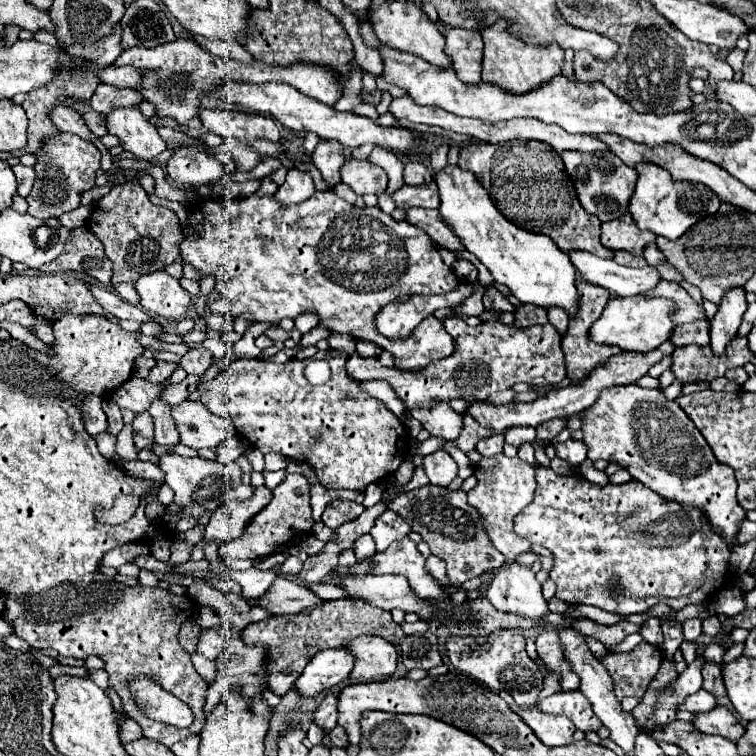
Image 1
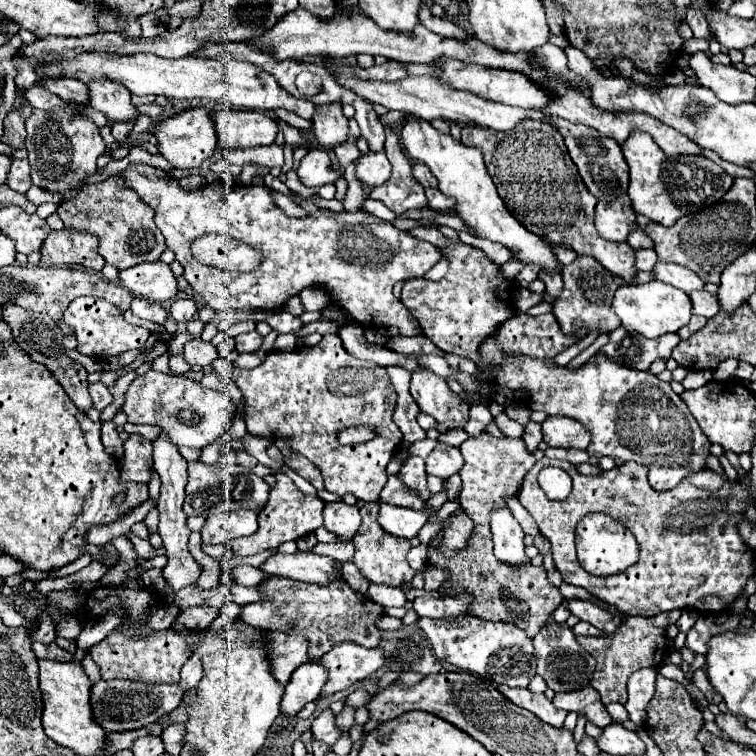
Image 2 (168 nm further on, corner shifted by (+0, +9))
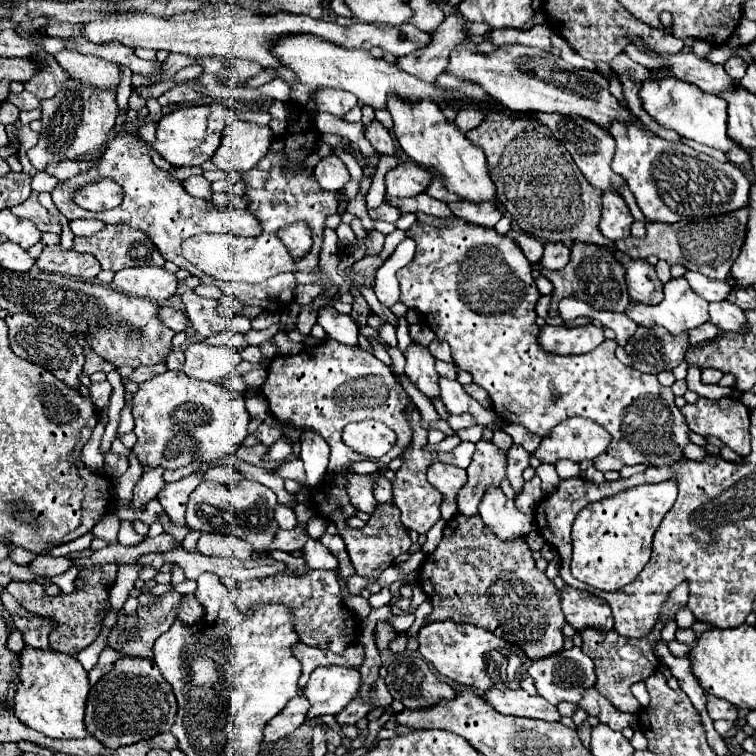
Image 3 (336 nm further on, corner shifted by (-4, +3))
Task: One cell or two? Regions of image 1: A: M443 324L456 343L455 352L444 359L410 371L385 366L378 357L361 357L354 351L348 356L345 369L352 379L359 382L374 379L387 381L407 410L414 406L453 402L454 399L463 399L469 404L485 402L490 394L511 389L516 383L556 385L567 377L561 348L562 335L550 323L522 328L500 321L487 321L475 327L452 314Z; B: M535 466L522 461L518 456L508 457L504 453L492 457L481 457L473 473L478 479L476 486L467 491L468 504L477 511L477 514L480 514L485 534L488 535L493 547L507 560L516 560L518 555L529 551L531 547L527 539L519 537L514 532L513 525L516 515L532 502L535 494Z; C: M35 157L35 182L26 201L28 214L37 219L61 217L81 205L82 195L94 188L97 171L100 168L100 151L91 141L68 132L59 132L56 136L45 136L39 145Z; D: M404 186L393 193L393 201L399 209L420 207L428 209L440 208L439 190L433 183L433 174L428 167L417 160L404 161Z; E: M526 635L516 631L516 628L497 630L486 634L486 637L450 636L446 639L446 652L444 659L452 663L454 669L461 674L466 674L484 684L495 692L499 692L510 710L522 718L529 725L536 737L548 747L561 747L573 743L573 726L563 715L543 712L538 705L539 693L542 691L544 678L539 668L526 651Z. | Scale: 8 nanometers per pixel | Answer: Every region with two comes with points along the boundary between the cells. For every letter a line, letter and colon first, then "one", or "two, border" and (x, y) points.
A: one
B: one
C: one
D: two, border (432, 182), (430, 181), (422, 185), (405, 184)
E: two, border (499, 692), (505, 690), (519, 705), (537, 705)

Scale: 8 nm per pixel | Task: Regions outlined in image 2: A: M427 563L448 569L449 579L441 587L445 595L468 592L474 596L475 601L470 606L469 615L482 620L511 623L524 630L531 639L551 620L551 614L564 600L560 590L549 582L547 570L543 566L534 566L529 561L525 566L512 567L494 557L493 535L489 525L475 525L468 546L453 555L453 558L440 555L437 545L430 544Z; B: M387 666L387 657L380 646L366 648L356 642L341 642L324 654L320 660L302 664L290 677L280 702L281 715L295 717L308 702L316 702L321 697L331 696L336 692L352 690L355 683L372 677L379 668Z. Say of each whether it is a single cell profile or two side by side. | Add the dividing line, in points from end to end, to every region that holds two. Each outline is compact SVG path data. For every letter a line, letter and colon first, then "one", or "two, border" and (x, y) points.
A: one
B: two, border (320, 660), (320, 663), (328, 672), (327, 679), (320, 690), (321, 696)

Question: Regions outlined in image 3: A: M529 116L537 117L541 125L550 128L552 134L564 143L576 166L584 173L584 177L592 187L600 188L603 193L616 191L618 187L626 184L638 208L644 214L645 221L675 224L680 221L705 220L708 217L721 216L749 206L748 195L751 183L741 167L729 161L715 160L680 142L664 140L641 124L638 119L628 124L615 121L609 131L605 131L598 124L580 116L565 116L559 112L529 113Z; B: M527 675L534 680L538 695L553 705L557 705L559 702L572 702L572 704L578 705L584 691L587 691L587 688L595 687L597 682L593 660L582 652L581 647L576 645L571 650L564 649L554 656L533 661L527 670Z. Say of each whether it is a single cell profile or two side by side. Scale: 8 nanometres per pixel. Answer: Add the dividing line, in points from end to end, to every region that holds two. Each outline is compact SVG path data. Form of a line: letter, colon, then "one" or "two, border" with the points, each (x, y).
A: two, border (609, 131), (609, 135), (614, 141), (614, 153), (610, 166), (626, 183)
B: one

